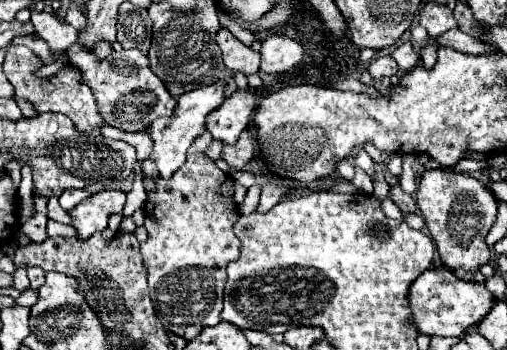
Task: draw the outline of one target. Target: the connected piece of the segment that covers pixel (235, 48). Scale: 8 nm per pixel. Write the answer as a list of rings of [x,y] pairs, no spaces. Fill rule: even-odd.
[[[220,29],[216,33],[216,43],[222,51],[222,59],[224,65],[232,71],[242,71],[244,75],[248,73],[256,73],[260,67],[260,53],[254,51],[252,47],[244,45],[242,41],[238,41],[230,31]]]

